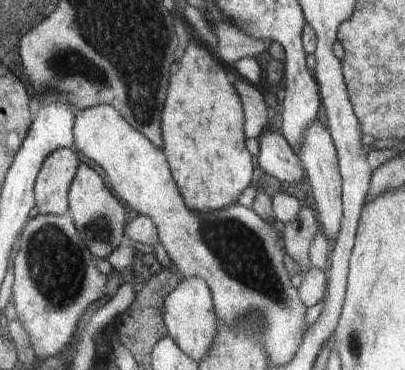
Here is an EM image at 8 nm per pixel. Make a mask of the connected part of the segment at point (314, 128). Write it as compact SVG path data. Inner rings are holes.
M315 119L305 130L299 149L300 152L297 155L300 156L300 162L303 164L305 181L309 183L311 189L311 197L315 205L313 212L319 230L324 233L325 239L335 239L338 236L342 218L341 178L338 172L336 151L327 128Z

